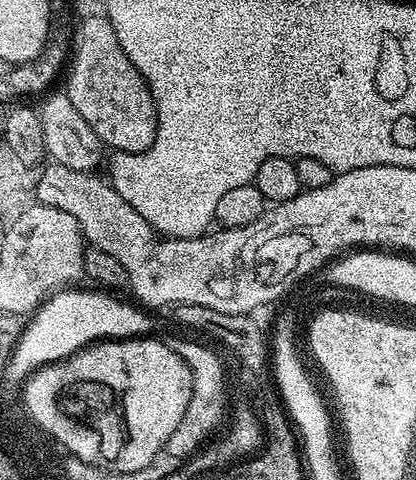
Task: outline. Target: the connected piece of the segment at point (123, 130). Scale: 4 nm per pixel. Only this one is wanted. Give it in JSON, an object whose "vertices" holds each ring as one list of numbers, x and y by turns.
{"vertices":[[85,16,79,22,72,33,70,67,66,72,70,102,90,124,105,149,145,152,156,137,156,103,148,83,134,62,126,58,112,23,97,16]]}

